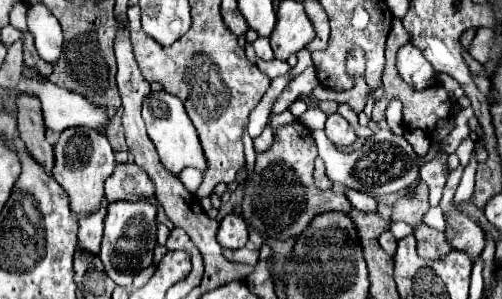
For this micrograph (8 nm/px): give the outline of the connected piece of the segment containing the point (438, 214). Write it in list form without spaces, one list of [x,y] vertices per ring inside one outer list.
[[[440,206],[436,208],[430,208],[424,216],[424,222],[436,230],[444,230],[446,228],[446,218],[444,218],[444,212],[440,210]]]

